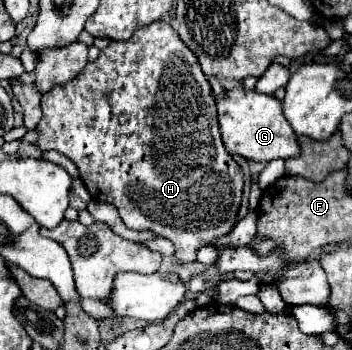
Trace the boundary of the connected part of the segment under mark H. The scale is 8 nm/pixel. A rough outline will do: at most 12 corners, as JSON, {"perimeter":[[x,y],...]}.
{"perimeter":[[166,21],[42,95],[40,151],[182,263],[240,165]]}

